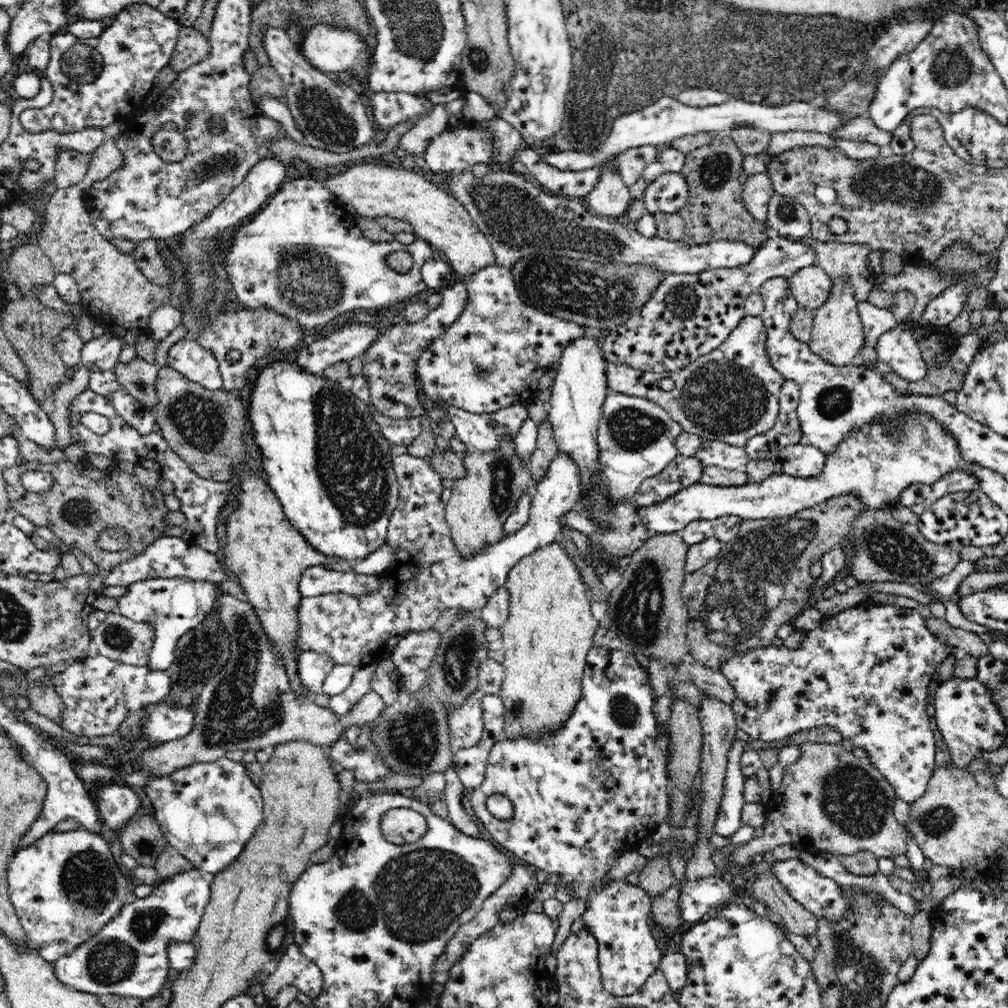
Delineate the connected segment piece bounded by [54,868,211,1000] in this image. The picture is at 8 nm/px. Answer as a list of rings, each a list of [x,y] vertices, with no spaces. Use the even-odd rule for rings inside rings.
[[[192,868],[159,882],[152,892],[144,898],[137,898],[125,904],[118,914],[102,930],[90,937],[90,940],[79,944],[73,951],[56,960],[54,972],[62,985],[74,988],[78,992],[101,997],[102,995],[122,995],[140,1000],[150,999],[163,990],[170,975],[168,946],[175,941],[191,942],[194,932],[198,930],[202,912],[211,895],[211,877]]]

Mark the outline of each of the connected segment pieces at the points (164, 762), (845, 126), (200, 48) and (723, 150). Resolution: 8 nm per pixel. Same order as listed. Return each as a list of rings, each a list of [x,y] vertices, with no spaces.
[[[222,593],[219,597],[220,600],[220,608],[218,608],[218,618],[220,618],[220,622],[222,622],[222,626],[224,626],[224,630],[228,633],[228,640],[230,640],[230,656],[226,661],[226,664],[222,667],[222,670],[211,678],[207,683],[206,686],[202,689],[202,692],[199,694],[199,698],[196,700],[196,705],[193,708],[195,711],[195,720],[194,726],[190,730],[186,736],[179,737],[178,740],[171,740],[166,744],[160,744],[154,747],[154,750],[150,750],[149,748],[144,749],[144,754],[140,756],[140,760],[136,758],[134,762],[138,762],[138,766],[142,768],[142,770],[150,770],[150,778],[158,779],[161,776],[168,776],[171,772],[177,771],[179,768],[190,766],[194,763],[213,763],[215,760],[218,760],[225,756],[226,752],[231,750],[243,750],[247,751],[250,748],[254,750],[260,750],[266,748],[266,746],[274,746],[278,743],[290,743],[293,741],[308,741],[316,746],[323,747],[323,748],[330,748],[332,744],[336,743],[338,739],[344,736],[345,732],[348,731],[348,728],[358,725],[358,729],[364,727],[365,724],[372,722],[380,716],[381,712],[385,708],[384,699],[378,695],[378,693],[372,691],[368,692],[368,694],[364,694],[352,708],[350,708],[350,712],[346,712],[344,716],[338,716],[336,712],[328,707],[320,707],[314,703],[313,697],[305,696],[302,698],[302,695],[294,694],[294,691],[290,690],[290,677],[286,674],[286,669],[284,666],[278,663],[278,657],[276,657],[276,653],[273,651],[271,647],[271,641],[268,640],[266,635],[266,631],[262,630],[262,623],[258,622],[258,615],[254,614],[254,607],[250,606],[248,601],[242,601],[240,598],[236,598],[236,595],[231,595],[230,593]]]
[[[867,115],[844,121],[834,132],[832,138],[847,138],[856,142],[872,143],[888,150],[893,133],[878,128]]]
[[[181,25],[175,50],[168,68],[180,74],[196,64],[210,58],[212,44],[194,26]]]
[[[710,132],[712,142],[704,146],[695,148],[687,152],[686,161],[681,171],[686,179],[689,188],[689,198],[686,206],[679,211],[685,222],[684,238],[692,245],[698,245],[716,240],[740,240],[746,244],[753,245],[754,248],[760,247],[766,239],[770,237],[764,223],[760,222],[755,216],[752,216],[745,207],[742,199],[743,186],[750,176],[745,169],[745,158],[737,147],[737,144],[731,139],[729,134],[720,134]]]

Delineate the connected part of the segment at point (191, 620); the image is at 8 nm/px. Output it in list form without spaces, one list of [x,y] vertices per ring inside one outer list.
[[[150,578],[130,584],[126,593],[117,598],[118,610],[122,616],[139,623],[148,623],[154,629],[154,641],[147,667],[153,670],[169,670],[174,662],[176,646],[189,630],[195,630],[204,622],[206,615],[214,608],[219,592],[212,582],[195,582],[184,578]]]

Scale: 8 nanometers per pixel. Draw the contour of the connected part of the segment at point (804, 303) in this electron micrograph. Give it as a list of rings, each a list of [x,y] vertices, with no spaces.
[[[818,264],[801,268],[786,280],[800,308],[816,311],[831,295],[833,280]]]

